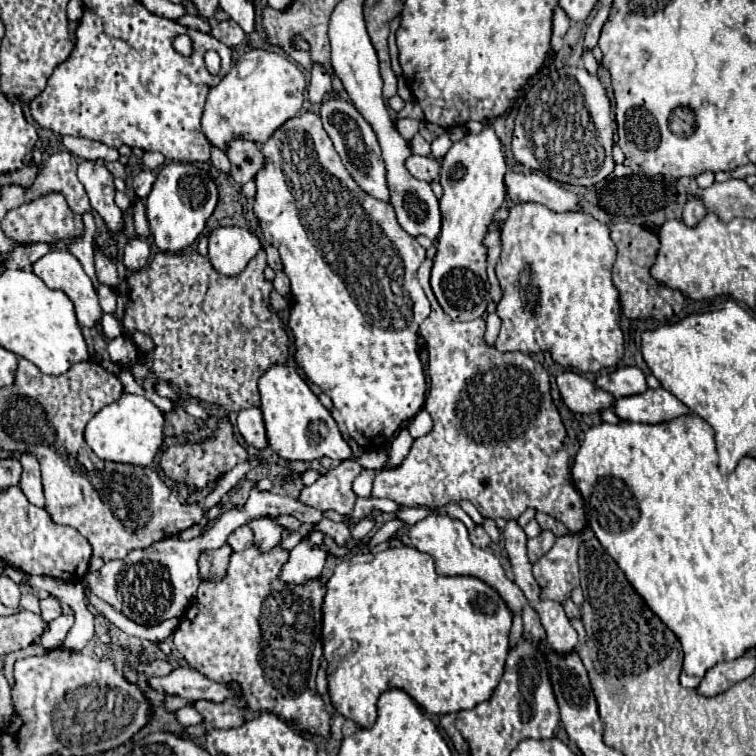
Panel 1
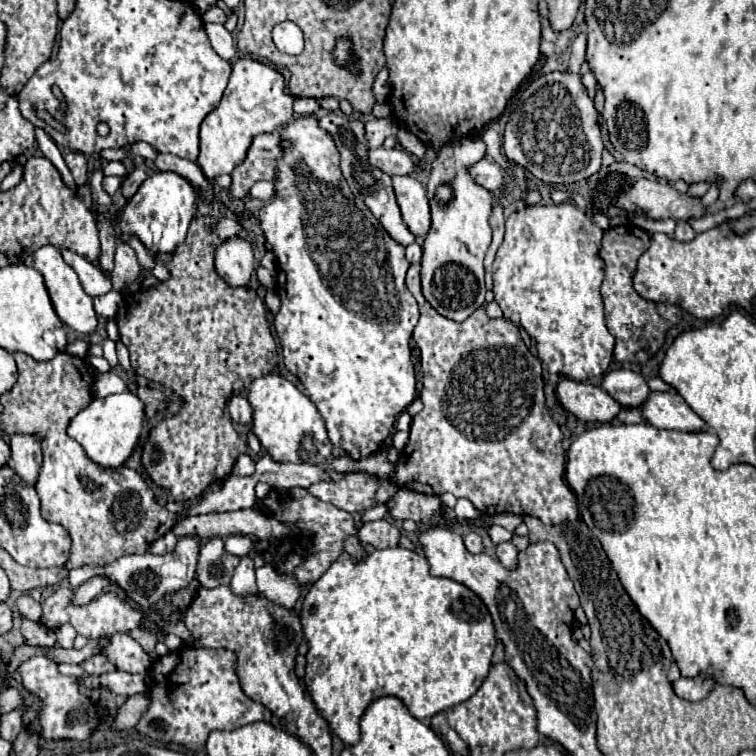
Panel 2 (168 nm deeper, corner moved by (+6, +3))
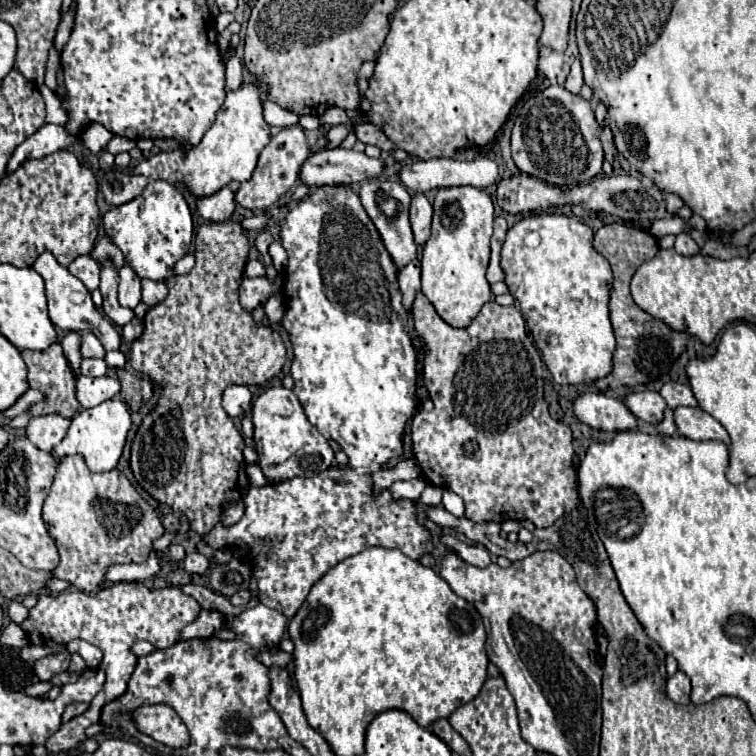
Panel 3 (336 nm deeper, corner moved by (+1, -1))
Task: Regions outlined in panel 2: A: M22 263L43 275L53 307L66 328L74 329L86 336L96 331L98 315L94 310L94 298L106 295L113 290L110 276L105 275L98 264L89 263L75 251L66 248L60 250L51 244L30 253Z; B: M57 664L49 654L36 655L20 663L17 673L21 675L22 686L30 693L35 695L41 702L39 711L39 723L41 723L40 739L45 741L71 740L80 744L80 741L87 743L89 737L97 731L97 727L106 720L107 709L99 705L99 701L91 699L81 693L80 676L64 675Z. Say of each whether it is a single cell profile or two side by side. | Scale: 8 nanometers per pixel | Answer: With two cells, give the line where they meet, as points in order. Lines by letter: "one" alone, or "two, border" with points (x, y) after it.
A: two, border (61, 250), (62, 258), (78, 276), (82, 288), (93, 298)
B: one

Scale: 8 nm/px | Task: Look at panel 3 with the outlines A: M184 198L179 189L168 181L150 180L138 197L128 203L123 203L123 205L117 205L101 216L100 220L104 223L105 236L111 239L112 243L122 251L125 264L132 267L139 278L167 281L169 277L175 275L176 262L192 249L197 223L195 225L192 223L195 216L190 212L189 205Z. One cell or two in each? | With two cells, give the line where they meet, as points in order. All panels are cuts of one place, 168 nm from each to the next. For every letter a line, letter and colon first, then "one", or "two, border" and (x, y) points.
A: one

